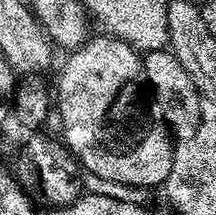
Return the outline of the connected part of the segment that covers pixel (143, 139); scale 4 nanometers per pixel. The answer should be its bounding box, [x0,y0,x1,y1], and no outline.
[54,36,174,187]

